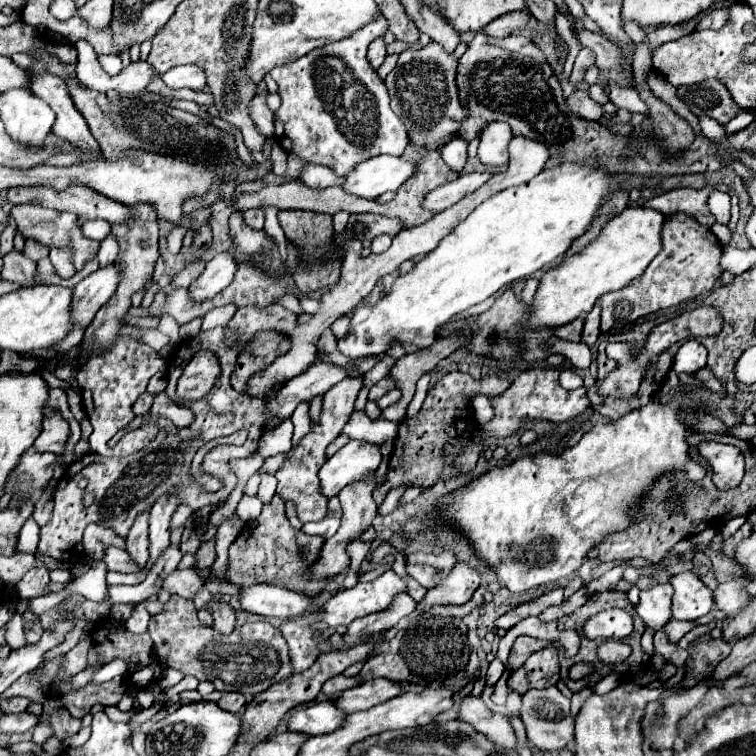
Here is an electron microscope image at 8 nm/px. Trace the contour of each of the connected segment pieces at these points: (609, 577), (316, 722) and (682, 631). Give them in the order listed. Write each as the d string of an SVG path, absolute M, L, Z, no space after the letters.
M630 562L617 564L598 579L591 581L586 585L588 593L593 595L595 593L612 590L619 579L622 578L627 566L630 565Z
M333 699L313 701L307 709L301 709L291 715L287 727L289 731L299 731L307 735L325 735L337 731L347 719L347 713L341 711Z
M671 619L669 625L665 625L665 633L667 633L671 643L677 643L683 635L687 635L695 627L697 627L695 621L677 621L677 619Z

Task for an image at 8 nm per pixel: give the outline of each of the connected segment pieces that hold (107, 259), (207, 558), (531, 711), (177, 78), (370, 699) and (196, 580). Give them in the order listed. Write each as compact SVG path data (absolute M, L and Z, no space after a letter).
M109 233L109 235L101 241L101 249L99 249L99 253L97 253L101 267L105 267L105 265L113 263L113 261L117 259L117 253L119 253L119 243L117 243L117 237L115 237L113 233Z
M209 539L201 543L201 547L197 549L197 567L199 569L209 569L216 559L215 539Z
M557 687L547 689L529 689L523 695L523 707L521 707L521 719L527 727L527 739L533 747L543 751L561 751L567 747L569 741L575 739L575 717L569 713L567 697L561 695Z
M181 65L181 67L173 67L171 71L163 73L161 79L165 81L167 87L171 89L193 89L193 91L203 91L203 87L207 85L207 77L205 77L205 69L199 69L197 65Z
M371 679L365 681L357 687L351 687L347 691L343 691L337 697L337 705L341 705L341 709L345 709L347 713L355 713L361 709L371 709L391 697L397 697L403 693L403 687L397 681L391 679Z
M185 569L185 571L169 573L169 577L165 577L163 587L175 595L193 599L197 595L197 591L205 587L205 581L199 577L199 573L195 569Z

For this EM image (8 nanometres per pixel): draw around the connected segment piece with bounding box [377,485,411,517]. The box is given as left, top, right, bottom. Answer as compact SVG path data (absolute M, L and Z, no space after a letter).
M401 485L401 487L395 487L395 489L391 489L391 491L387 493L385 501L379 505L379 509L377 509L377 515L385 517L385 515L393 513L393 511L397 509L397 505L399 505L399 501L401 501L403 493L405 493L409 487L411 487L411 485Z

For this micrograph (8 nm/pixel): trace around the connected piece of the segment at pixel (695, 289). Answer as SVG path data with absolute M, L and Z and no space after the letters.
M677 213L677 217L665 219L665 229L661 233L663 249L659 257L649 263L649 269L645 269L641 281L633 281L633 285L627 285L617 293L607 293L605 297L601 297L599 305L603 333L609 333L617 323L633 323L643 315L673 307L687 299L695 299L697 295L711 291L713 285L719 281L721 243L707 227L697 225L693 217Z

